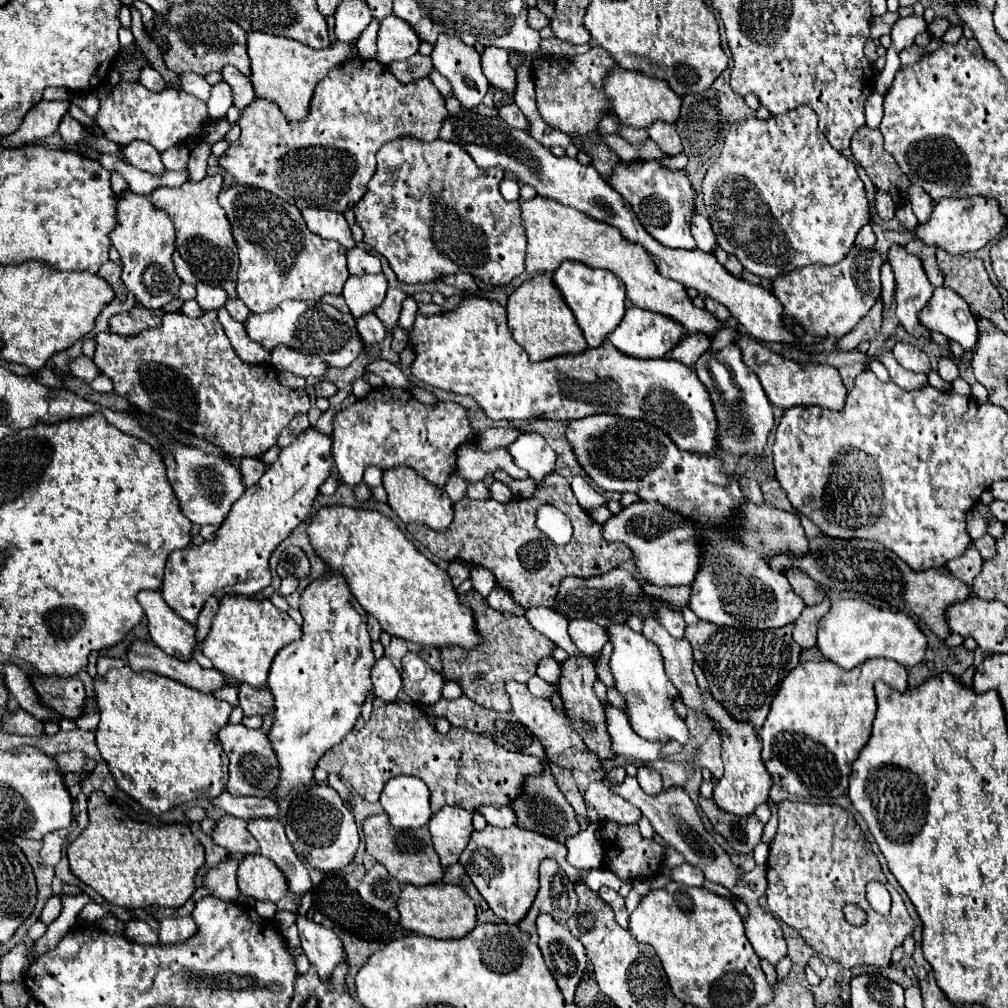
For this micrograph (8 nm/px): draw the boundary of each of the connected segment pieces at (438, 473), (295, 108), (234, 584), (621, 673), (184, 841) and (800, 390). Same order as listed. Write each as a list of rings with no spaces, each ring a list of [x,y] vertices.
[[[381,386],[373,388],[365,398],[357,400],[353,406],[341,410],[333,420],[333,458],[335,468],[341,476],[341,480],[347,486],[355,486],[363,480],[363,472],[367,466],[379,466],[381,470],[389,470],[393,466],[409,466],[417,470],[419,476],[431,480],[431,484],[443,488],[449,474],[455,472],[455,452],[457,448],[469,438],[473,430],[469,428],[467,410],[453,402],[439,402],[437,406],[425,406],[413,398],[411,392],[403,388],[391,388]]]
[[[249,32],[249,58],[251,58],[251,82],[257,98],[271,100],[279,106],[287,120],[303,120],[309,112],[315,84],[329,72],[327,68],[349,62],[355,56],[355,48],[343,42],[335,42],[323,50],[313,50],[297,40],[279,38],[263,32]]]
[[[307,428],[297,436],[295,442],[289,446],[281,448],[279,458],[267,468],[263,478],[259,478],[257,484],[245,490],[245,494],[233,504],[231,512],[227,514],[225,522],[217,530],[217,538],[211,542],[205,542],[201,546],[187,546],[183,550],[171,552],[165,568],[165,578],[163,578],[163,588],[161,596],[163,600],[179,614],[183,620],[195,624],[197,614],[201,612],[205,600],[209,596],[217,596],[219,600],[229,594],[237,596],[253,596],[265,586],[271,584],[271,574],[269,574],[269,556],[281,544],[307,516],[311,514],[311,504],[319,492],[319,486],[329,478],[333,468],[331,460],[331,436],[321,434],[317,428]]]
[[[615,624],[609,630],[613,642],[613,654],[609,668],[615,680],[615,690],[625,698],[625,714],[637,736],[647,742],[671,742],[676,740],[685,745],[688,742],[688,728],[685,721],[675,712],[673,702],[679,700],[679,690],[671,684],[663,670],[659,648],[645,640],[643,634],[633,632],[627,624]]]
[[[93,792],[89,796],[89,826],[83,834],[69,844],[67,858],[71,872],[95,892],[99,892],[109,904],[121,908],[145,908],[145,906],[163,906],[171,910],[179,910],[195,892],[195,874],[201,866],[205,866],[205,852],[199,840],[191,834],[187,824],[171,824],[171,826],[149,826],[131,820],[105,792]]]
[[[737,332],[733,344],[741,348],[743,362],[759,376],[763,390],[773,406],[791,408],[791,406],[821,406],[827,410],[841,410],[845,404],[845,386],[841,382],[839,372],[827,364],[811,364],[811,362],[795,362],[781,354],[775,354],[767,346],[759,344],[755,338]]]

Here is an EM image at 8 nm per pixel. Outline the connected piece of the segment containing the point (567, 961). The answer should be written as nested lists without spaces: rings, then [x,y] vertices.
[[[539,914],[535,924],[545,964],[555,976],[565,1002],[569,1004],[573,1002],[575,988],[587,966],[583,944],[579,944],[579,940],[571,936],[567,924],[555,920],[551,914]]]

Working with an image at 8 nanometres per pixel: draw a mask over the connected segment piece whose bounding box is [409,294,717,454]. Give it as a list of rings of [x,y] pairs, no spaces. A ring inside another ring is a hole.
[[[467,294],[455,310],[429,318],[417,314],[417,320],[409,332],[409,346],[417,354],[411,366],[413,378],[441,390],[475,398],[475,402],[493,420],[533,420],[541,414],[547,414],[551,420],[577,420],[591,414],[615,414],[631,420],[647,420],[655,428],[667,432],[667,436],[671,436],[671,440],[687,452],[717,452],[717,420],[709,392],[697,378],[695,370],[677,360],[631,358],[615,350],[615,346],[609,342],[603,342],[599,348],[589,348],[577,356],[557,356],[533,364],[527,352],[515,344],[507,326],[505,308],[495,300],[485,300],[473,294]]]

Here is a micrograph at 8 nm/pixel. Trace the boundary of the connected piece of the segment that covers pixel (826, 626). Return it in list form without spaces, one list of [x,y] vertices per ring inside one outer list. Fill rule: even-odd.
[[[835,600],[831,610],[819,622],[817,646],[827,660],[845,670],[851,670],[871,658],[891,658],[911,668],[925,658],[927,636],[905,612],[883,610],[867,604],[865,600]]]

